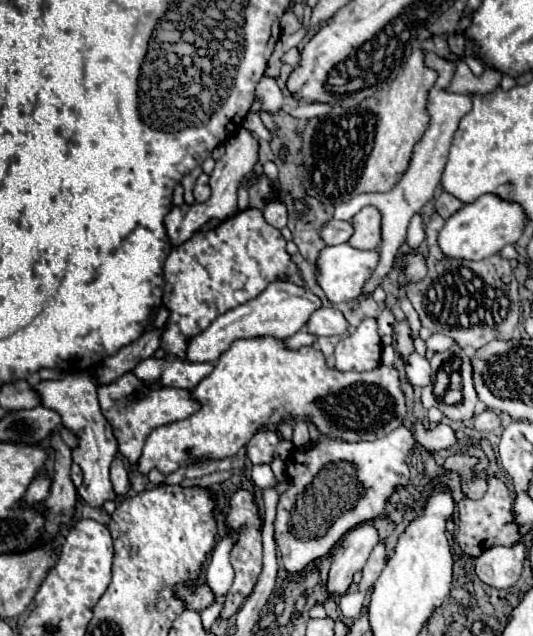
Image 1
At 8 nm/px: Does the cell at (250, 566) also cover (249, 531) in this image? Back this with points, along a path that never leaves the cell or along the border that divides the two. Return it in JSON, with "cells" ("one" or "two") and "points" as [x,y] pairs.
{"cells":"one","points":[[254,557]]}

